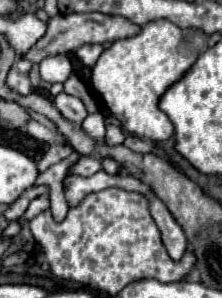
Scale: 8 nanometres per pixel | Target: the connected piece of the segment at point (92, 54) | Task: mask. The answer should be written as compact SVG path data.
M82 46L82 48L78 48L76 50L76 56L82 60L82 64L86 64L86 66L94 66L96 64L96 60L98 60L98 56L102 54L102 46Z

